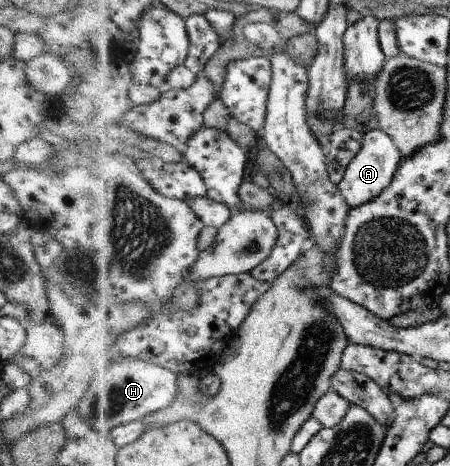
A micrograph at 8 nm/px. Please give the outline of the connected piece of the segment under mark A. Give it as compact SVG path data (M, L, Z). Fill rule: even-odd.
M377 127L363 134L360 151L348 164L344 181L339 185L349 207L360 207L377 198L393 181L393 175L403 157L401 150L387 132Z

